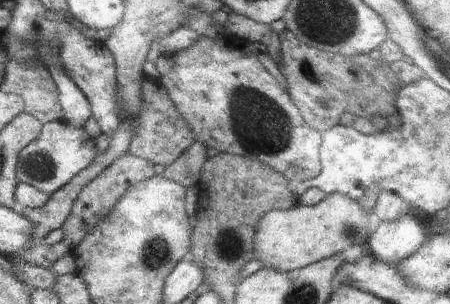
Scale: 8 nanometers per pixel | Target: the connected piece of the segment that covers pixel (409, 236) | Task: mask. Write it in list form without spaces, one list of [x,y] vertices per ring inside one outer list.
[[[404,214],[392,222],[382,222],[370,236],[370,250],[374,256],[390,266],[398,266],[404,258],[426,241],[426,228],[412,214]]]

